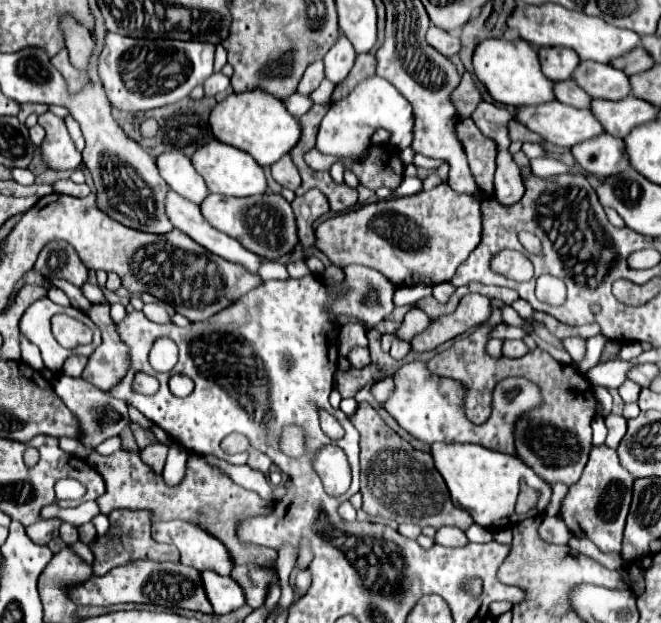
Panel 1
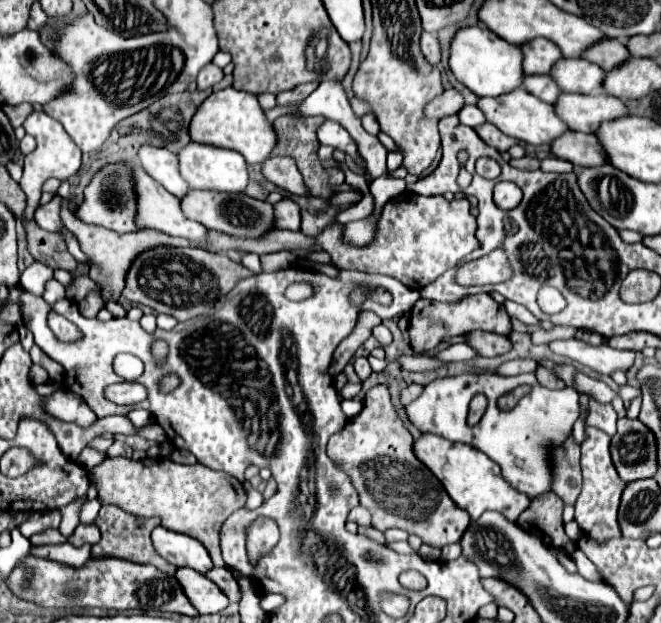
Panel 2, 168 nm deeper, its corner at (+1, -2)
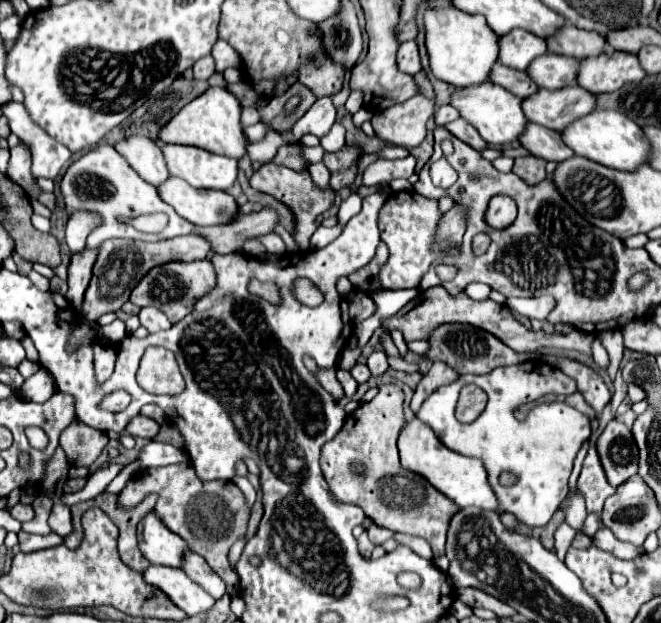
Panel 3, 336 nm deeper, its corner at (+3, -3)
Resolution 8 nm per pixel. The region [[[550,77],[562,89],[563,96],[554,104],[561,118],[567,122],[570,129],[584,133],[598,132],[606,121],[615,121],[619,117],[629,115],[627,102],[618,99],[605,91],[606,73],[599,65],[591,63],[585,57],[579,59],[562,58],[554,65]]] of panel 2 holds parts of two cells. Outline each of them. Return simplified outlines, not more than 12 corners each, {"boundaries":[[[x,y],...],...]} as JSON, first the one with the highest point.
{"boundaries":[[[585,57],[562,58],[549,74],[563,93],[607,94],[606,73]],[[563,93],[554,107],[571,130],[598,132],[629,115],[627,102],[602,93]]]}

